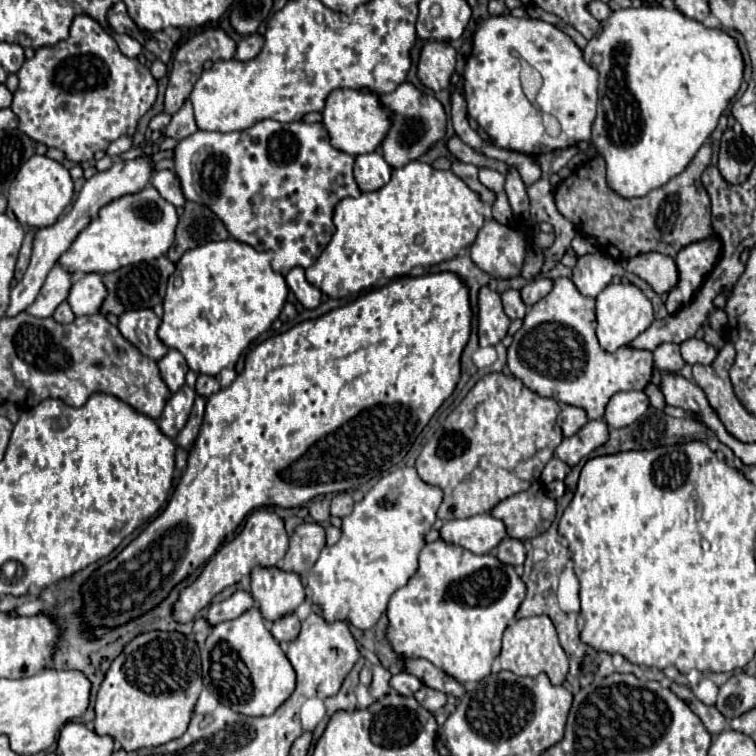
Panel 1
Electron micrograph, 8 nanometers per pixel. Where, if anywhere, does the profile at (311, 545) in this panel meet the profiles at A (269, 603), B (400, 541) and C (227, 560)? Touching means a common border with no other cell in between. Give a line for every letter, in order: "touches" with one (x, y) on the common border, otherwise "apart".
A: touches (288, 571)
B: touches (315, 561)
C: touches (285, 553)

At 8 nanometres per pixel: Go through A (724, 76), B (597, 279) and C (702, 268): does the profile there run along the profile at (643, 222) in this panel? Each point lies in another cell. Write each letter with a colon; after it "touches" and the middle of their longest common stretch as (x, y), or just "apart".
A: touches (650, 190)
B: touches (610, 255)
C: touches (691, 242)

